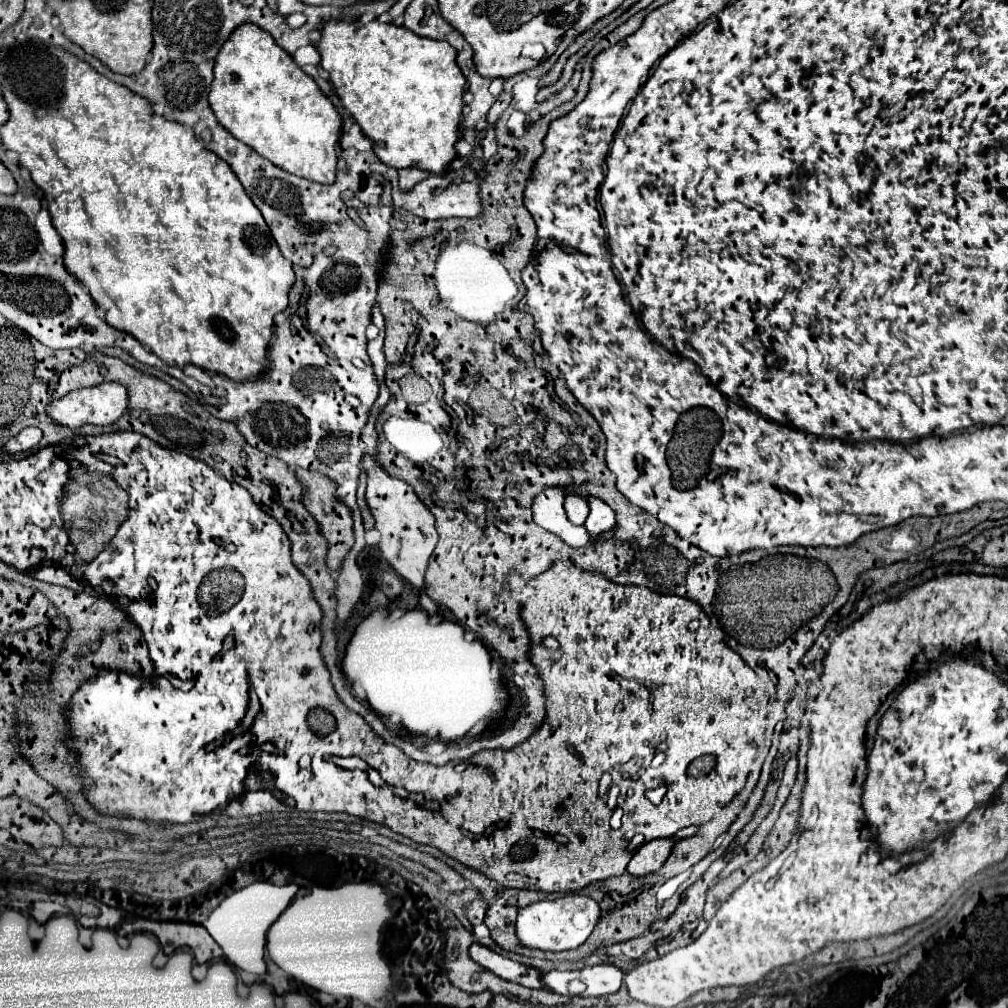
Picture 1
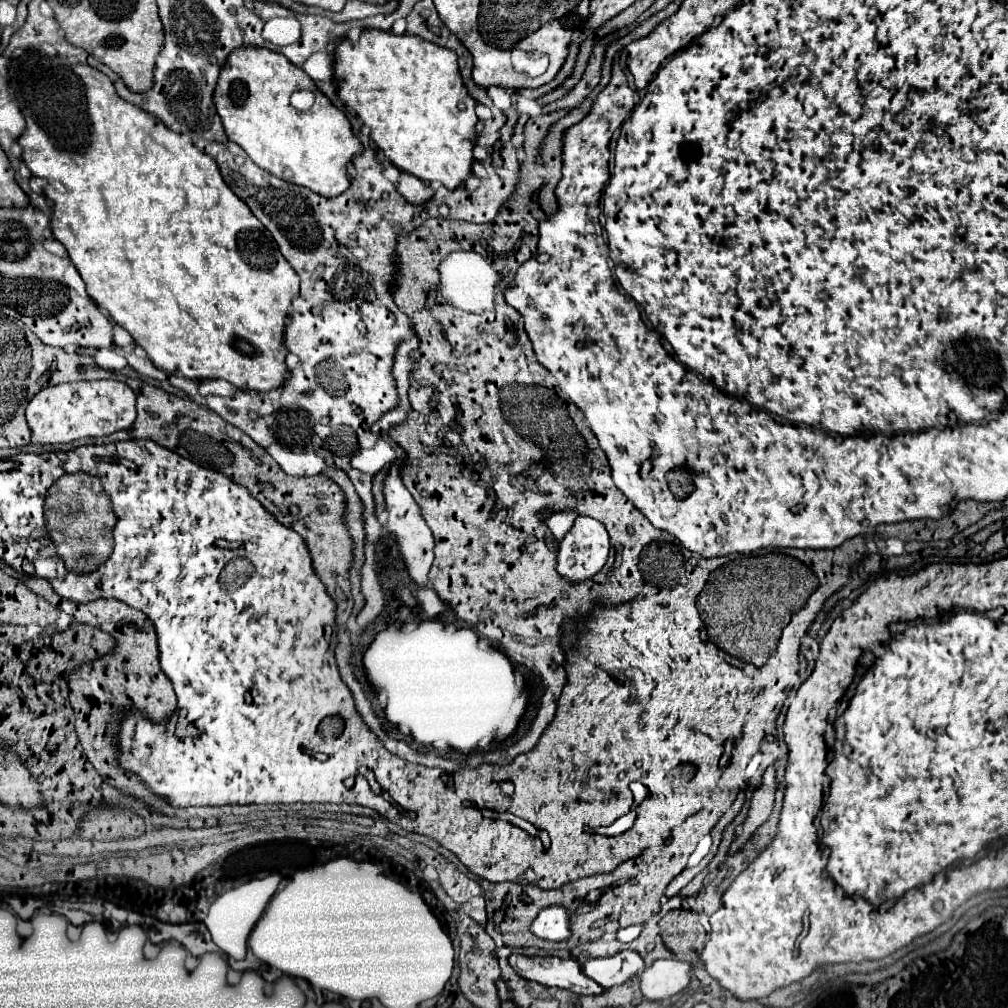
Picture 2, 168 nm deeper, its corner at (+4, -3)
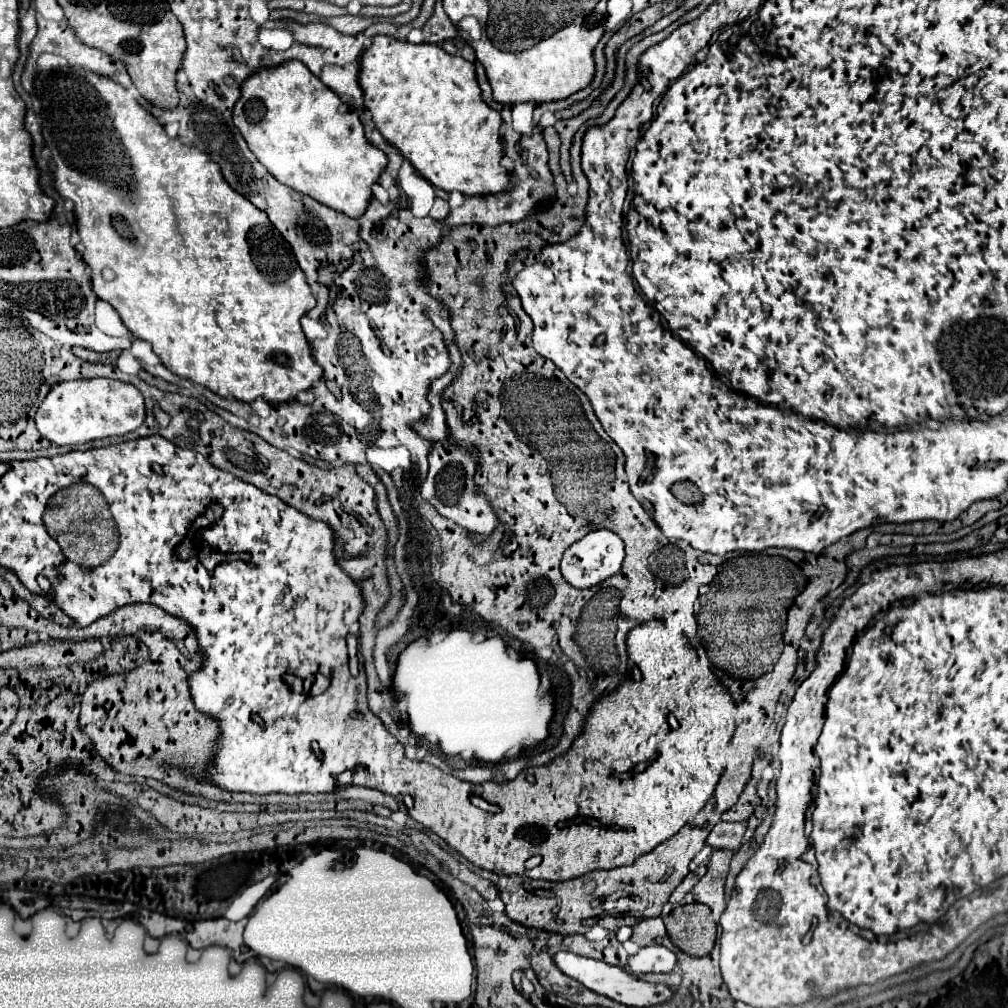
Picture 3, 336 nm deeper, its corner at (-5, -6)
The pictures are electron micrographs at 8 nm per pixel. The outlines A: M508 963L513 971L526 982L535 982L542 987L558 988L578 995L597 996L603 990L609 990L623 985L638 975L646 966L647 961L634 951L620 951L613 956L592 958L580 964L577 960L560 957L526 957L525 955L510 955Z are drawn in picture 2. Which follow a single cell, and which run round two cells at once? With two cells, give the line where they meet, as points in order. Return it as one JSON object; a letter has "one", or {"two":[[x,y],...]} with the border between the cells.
{"A":{"two":[[582,964],[581,972],[603,989]]}}

